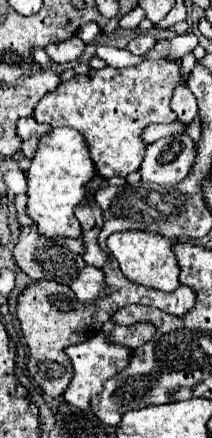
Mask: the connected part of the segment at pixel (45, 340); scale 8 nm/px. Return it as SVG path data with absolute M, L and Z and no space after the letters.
M108 257L108 263L102 267L102 271L104 271L104 289L96 301L78 301L68 285L48 281L48 279L32 281L18 295L16 317L20 321L20 329L22 329L24 341L28 345L26 369L30 373L30 377L50 397L60 397L64 393L64 389L68 387L68 379L72 379L72 365L70 365L64 349L94 337L102 329L102 325L122 307L152 305L166 313L180 315L180 313L186 313L192 307L192 303L196 301L196 295L192 295L192 291L186 289L184 285L180 285L172 293L156 293L156 291L144 289L142 285L132 285L132 281L124 281L120 267L110 257Z

